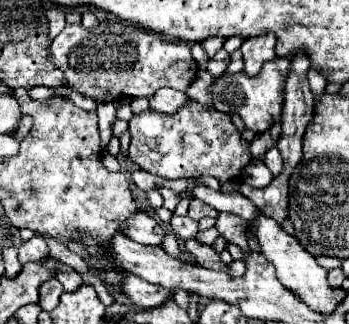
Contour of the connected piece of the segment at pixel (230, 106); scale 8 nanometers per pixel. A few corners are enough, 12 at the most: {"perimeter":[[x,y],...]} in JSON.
{"perimeter":[[286,60],[258,76],[222,74],[210,86],[218,112],[262,134],[282,114]]}

